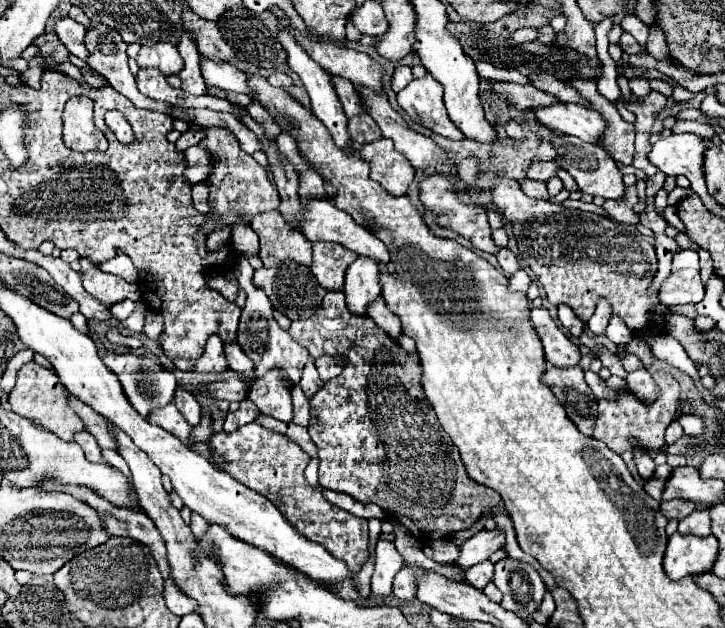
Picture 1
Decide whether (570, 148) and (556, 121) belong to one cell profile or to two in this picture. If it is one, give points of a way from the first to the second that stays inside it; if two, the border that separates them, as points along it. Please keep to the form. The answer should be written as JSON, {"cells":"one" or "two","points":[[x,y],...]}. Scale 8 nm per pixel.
{"cells":"two","points":[[533,110],[535,119],[542,123],[542,126],[548,128],[548,130],[555,131],[556,134],[576,137],[587,143],[598,144]]}

